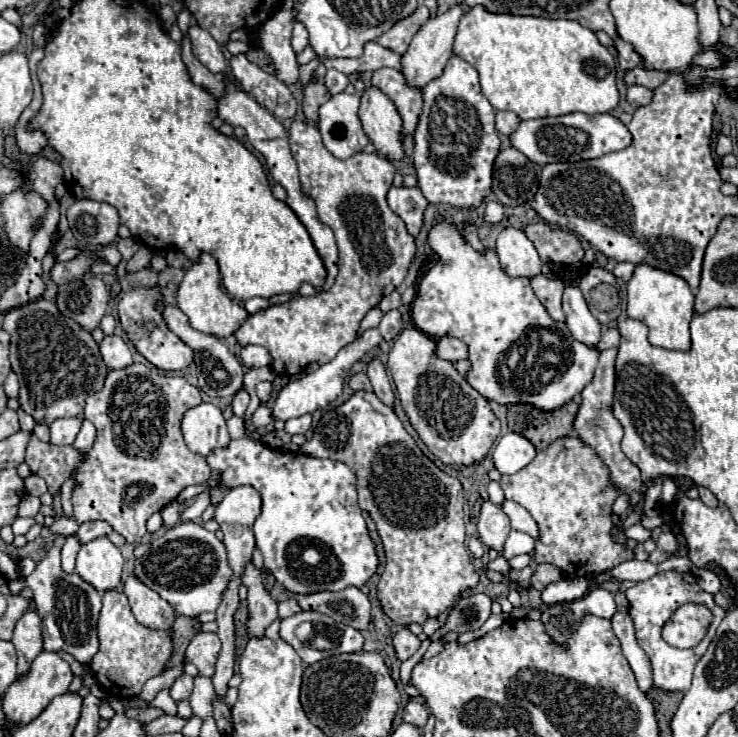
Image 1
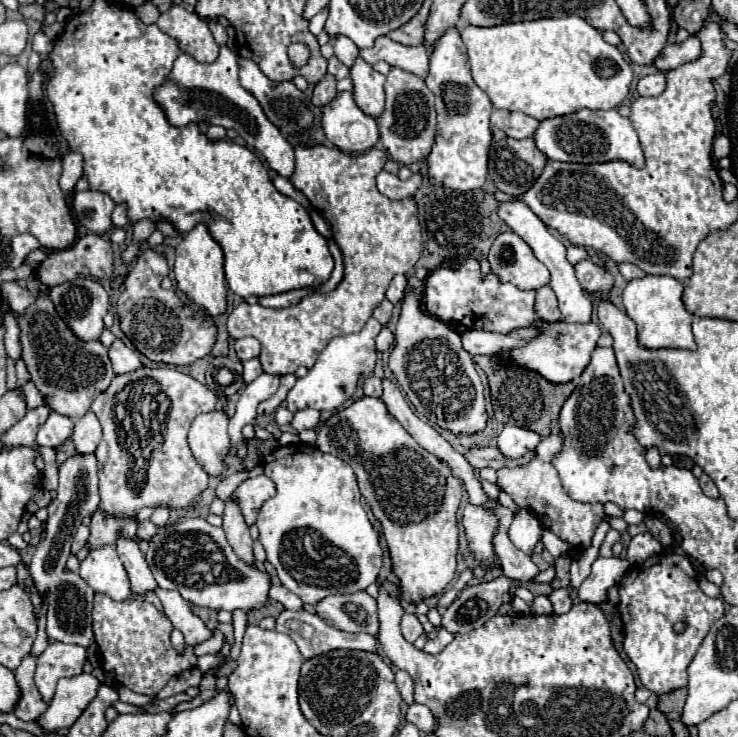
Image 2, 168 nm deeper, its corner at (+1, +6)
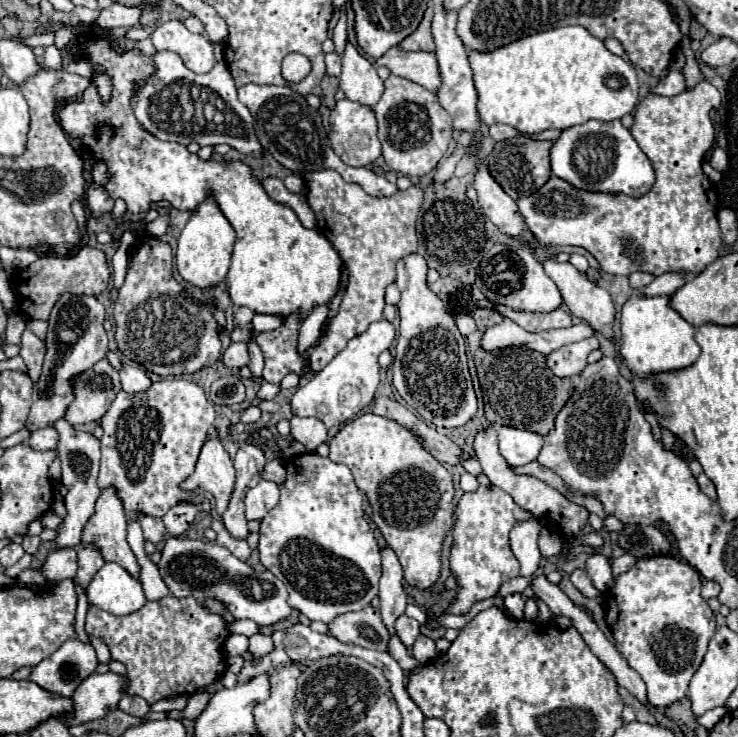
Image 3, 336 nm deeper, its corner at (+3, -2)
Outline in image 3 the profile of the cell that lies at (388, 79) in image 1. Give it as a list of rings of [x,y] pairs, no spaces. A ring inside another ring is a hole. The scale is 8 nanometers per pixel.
[[[390,74],[384,80],[384,94],[374,106],[378,120],[378,138],[382,156],[390,170],[410,178],[420,178],[436,168],[452,142],[452,118],[438,104],[436,94],[424,90],[420,84]]]

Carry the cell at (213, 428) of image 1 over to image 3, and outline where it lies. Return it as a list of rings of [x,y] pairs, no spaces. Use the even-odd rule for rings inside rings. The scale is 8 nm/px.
[[[206,440],[194,474],[184,480],[180,487],[183,490],[194,490],[202,487],[215,498],[215,511],[224,514],[233,492],[236,480],[235,468],[228,452],[220,440]]]

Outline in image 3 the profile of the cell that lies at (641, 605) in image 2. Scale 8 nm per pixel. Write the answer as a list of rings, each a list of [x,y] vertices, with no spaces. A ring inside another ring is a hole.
[[[650,556],[638,560],[630,570],[614,580],[610,592],[606,592],[606,624],[612,628],[616,648],[632,670],[636,670],[648,686],[648,700],[656,708],[666,708],[682,700],[688,692],[688,684],[708,648],[708,640],[716,632],[716,614],[708,608],[708,602],[700,596],[702,578],[688,562],[672,556]]]

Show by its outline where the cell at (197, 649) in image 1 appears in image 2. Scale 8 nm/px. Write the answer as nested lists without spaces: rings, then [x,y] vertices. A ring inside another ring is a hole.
[[[156,588],[156,596],[160,598],[164,612],[168,616],[168,620],[172,622],[174,628],[178,628],[184,634],[186,646],[198,646],[204,640],[212,638],[212,630],[190,612],[190,604],[186,600],[182,600],[180,592],[176,590],[162,590]]]

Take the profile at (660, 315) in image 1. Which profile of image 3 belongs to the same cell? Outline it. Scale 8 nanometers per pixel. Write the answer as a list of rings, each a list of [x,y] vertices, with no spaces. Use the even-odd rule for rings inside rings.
[[[634,294],[622,308],[622,342],[620,356],[632,374],[648,378],[656,372],[674,372],[688,368],[700,356],[700,346],[694,340],[694,326],[688,324],[676,310],[670,308],[668,296],[646,298]]]

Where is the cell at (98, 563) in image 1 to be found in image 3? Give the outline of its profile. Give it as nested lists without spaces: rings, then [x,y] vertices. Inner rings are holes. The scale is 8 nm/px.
[[[114,562],[102,566],[86,592],[92,606],[98,606],[116,616],[132,614],[148,602],[142,592],[142,584]]]

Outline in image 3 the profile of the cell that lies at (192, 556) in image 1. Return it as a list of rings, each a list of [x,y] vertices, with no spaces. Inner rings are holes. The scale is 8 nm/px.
[[[168,538],[158,568],[174,596],[194,596],[198,602],[216,598],[226,604],[234,618],[248,618],[254,620],[258,626],[272,626],[280,620],[286,620],[292,612],[288,604],[288,590],[282,580],[278,580],[268,570],[258,574],[246,562],[240,562],[236,556],[232,556],[230,550],[212,542]]]

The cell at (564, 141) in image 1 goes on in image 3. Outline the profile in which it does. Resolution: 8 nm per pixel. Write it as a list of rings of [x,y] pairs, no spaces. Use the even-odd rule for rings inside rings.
[[[590,120],[586,124],[566,128],[562,136],[554,142],[550,160],[554,176],[566,180],[574,188],[588,192],[608,192],[608,194],[624,192],[626,196],[638,198],[650,192],[652,184],[656,182],[650,158],[640,150],[630,130],[626,130],[620,124],[620,120],[612,122]],[[590,166],[594,166],[594,174],[590,174]]]

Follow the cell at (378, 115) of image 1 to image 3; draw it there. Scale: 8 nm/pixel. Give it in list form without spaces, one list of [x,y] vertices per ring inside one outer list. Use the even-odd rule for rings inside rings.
[[[350,42],[342,54],[340,90],[346,94],[346,98],[366,106],[374,106],[384,92],[384,82],[376,74],[376,66]]]

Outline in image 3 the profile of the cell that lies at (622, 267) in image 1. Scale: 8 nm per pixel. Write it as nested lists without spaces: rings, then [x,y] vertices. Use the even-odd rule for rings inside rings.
[[[634,272],[634,274],[630,274],[630,286],[636,288],[636,290],[644,288],[644,286],[650,284],[652,280],[654,280],[654,276],[648,274],[648,272]]]

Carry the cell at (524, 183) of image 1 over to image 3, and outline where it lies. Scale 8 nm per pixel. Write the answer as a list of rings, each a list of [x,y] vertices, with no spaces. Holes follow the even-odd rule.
[[[514,136],[510,140],[498,142],[488,156],[488,166],[490,174],[496,178],[496,182],[504,188],[504,192],[512,198],[518,200],[522,196],[530,196],[532,192],[540,190],[548,178],[550,178],[550,148],[552,140],[534,140],[528,136]]]

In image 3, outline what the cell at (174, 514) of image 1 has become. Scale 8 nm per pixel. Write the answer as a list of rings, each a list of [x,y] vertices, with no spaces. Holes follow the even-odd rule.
[[[144,516],[144,518],[140,520],[140,524],[142,524],[142,530],[144,530],[144,538],[146,538],[148,542],[158,544],[158,542],[162,542],[162,540],[164,540],[166,530],[164,530],[164,524],[162,524],[162,520],[160,520],[160,518]]]

